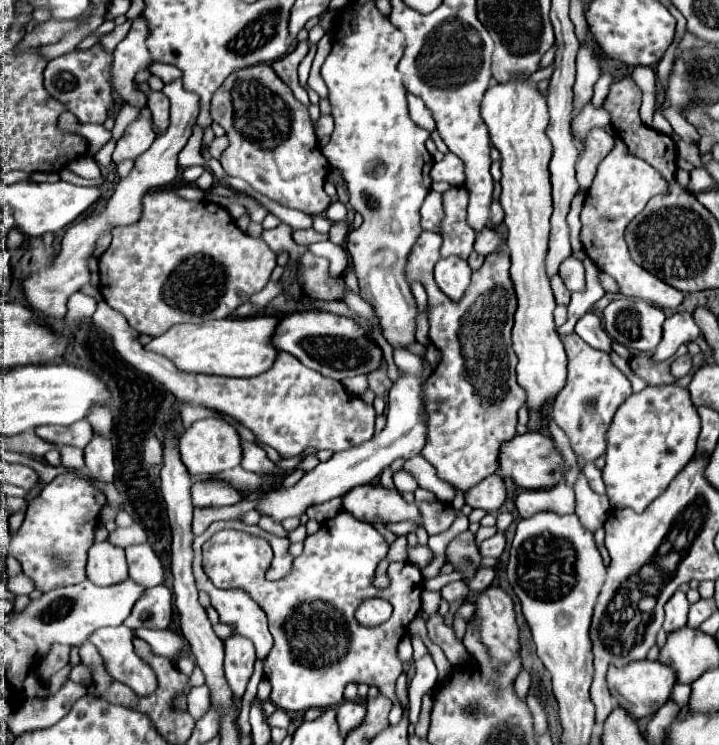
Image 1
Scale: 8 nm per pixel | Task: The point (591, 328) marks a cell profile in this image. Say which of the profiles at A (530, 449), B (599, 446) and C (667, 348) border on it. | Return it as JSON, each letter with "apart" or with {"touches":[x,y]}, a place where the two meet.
{"A":"apart","B":{"touches":[590,344]},"C":"apart"}

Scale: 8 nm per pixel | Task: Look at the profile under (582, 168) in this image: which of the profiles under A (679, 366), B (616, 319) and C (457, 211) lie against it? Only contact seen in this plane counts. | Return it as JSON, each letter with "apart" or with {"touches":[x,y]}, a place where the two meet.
{"A":"apart","B":"apart","C":"apart"}

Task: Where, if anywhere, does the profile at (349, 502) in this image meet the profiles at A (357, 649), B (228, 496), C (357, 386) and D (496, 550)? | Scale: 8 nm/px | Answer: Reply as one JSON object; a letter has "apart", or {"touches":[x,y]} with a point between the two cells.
{"A":{"touches":[355,516]},"B":"apart","C":"apart","D":"apart"}

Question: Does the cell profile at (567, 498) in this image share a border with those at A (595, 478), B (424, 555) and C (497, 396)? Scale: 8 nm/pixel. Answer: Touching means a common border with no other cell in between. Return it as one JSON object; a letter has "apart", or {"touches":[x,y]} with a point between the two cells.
{"A":"apart","B":"apart","C":"apart"}

